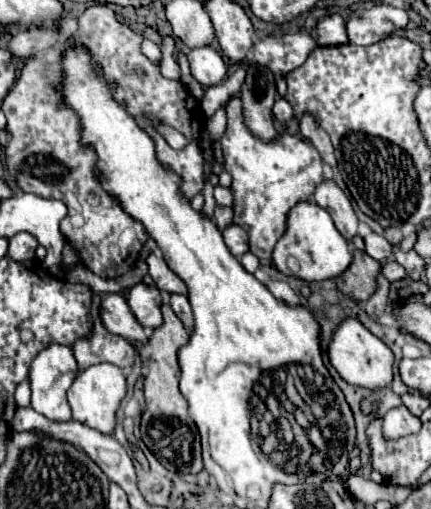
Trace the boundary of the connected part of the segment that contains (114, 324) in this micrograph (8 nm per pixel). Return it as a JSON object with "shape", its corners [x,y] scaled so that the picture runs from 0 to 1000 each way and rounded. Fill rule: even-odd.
{"shape":[[[278,576],[232,580],[232,627],[246,650],[297,666],[302,674],[339,674],[343,654],[311,627],[292,587]]]}

